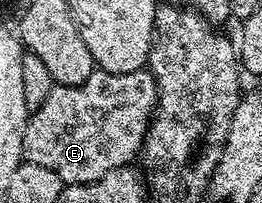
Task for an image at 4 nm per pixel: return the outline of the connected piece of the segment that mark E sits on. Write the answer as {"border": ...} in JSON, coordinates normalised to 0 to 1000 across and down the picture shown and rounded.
{"border":[[[366,335],[321,414],[210,419],[183,493],[103,576],[88,783],[153,808],[153,828],[198,828],[252,916],[382,887],[382,867],[515,793],[599,512],[603,419],[569,340],[431,365]]]}

